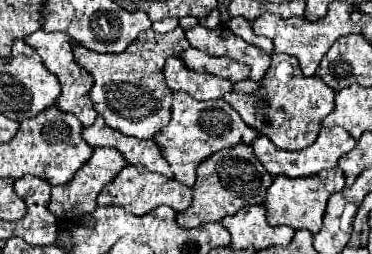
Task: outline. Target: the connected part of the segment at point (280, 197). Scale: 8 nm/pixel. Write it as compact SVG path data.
M340 167L320 171L312 177L298 177L298 179L278 175L274 179L274 183L270 185L266 201L264 201L264 205L268 209L268 223L270 225L288 225L296 231L308 229L312 235L316 235L322 229L322 217L324 217L328 197L342 189L344 189L344 173Z

